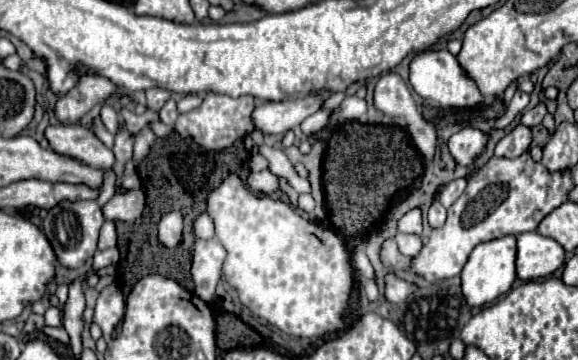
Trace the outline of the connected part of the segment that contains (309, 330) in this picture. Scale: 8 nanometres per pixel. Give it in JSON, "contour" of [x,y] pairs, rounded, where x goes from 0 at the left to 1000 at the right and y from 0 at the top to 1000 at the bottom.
{"contour":[[[398,486],[377,525],[360,542],[360,592],[370,603],[374,658],[391,686],[394,714],[388,725],[388,769],[412,808],[422,853],[443,881],[460,886],[474,908],[509,936],[557,936],[561,925],[588,914],[592,875],[609,808],[609,736],[599,692],[599,669],[564,636],[564,675],[554,669],[543,642],[547,619],[519,603],[502,569],[474,558],[467,547],[436,542],[412,486]]]}

